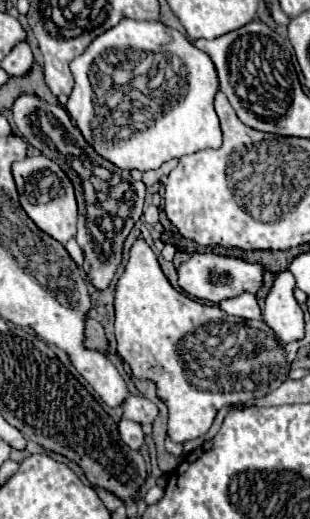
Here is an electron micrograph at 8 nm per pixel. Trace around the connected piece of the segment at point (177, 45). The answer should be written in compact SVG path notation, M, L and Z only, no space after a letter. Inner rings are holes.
M122 19L116 27L96 37L90 47L72 61L70 69L74 73L76 85L70 93L66 109L76 121L84 139L116 167L128 171L148 171L158 169L162 163L174 157L184 157L200 149L220 147L222 131L214 111L214 97L218 91L218 75L214 63L180 31L166 27L160 21L150 23ZM140 67L144 71L144 87L136 87Z

